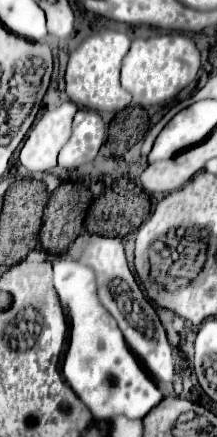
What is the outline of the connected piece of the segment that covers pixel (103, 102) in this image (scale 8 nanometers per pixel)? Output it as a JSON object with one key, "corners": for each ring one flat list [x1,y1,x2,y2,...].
{"corners":[[100,29,88,39,84,39,68,59,66,67,66,93,68,97,82,107,94,111,122,111,130,103,128,91,120,85,120,61,128,53,130,37,122,31,114,29]]}

